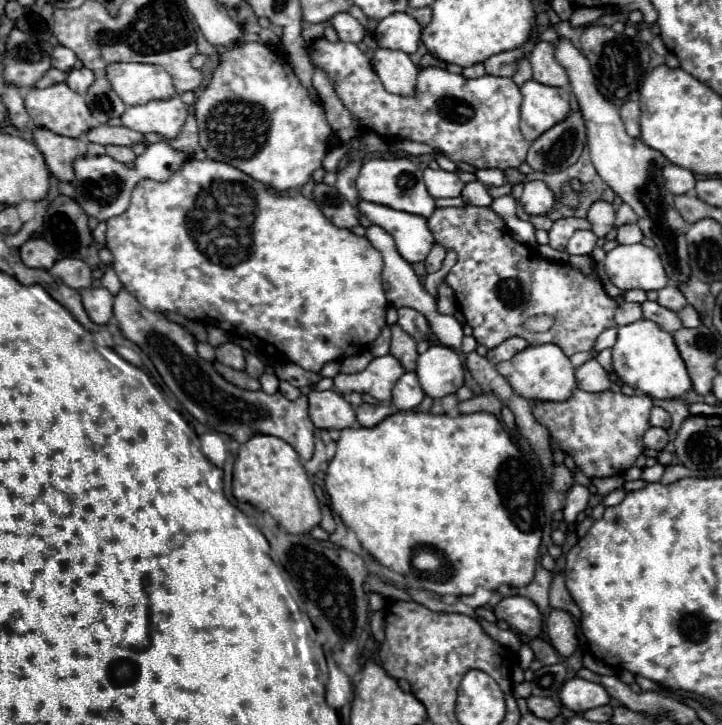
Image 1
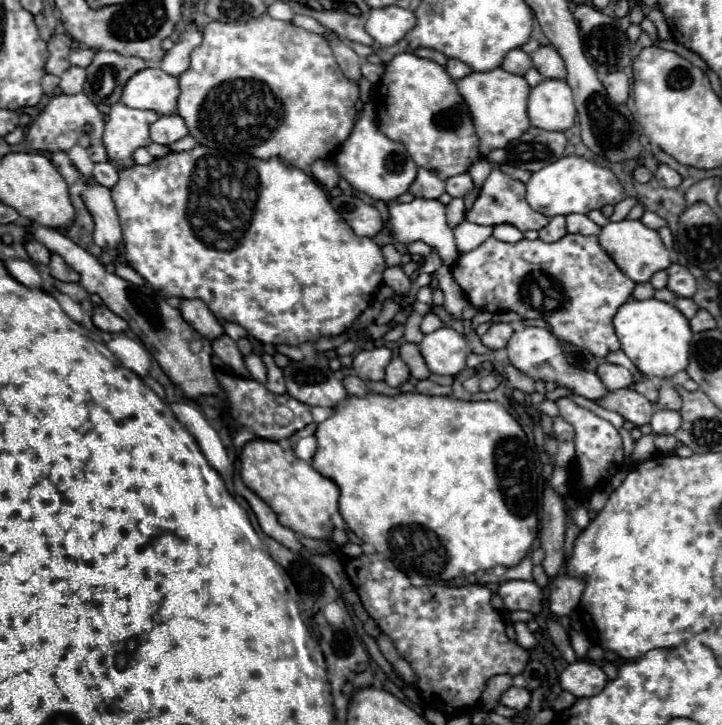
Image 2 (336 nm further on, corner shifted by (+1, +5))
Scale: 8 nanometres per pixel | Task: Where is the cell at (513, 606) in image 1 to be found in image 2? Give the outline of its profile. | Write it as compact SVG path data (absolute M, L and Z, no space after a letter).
M505 581L499 587L499 597L503 599L509 611L531 611L539 613L539 603L543 599L543 591L537 587L535 581Z

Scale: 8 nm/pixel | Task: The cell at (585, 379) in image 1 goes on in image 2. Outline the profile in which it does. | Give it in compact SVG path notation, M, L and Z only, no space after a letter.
M601 363L597 367L597 375L599 379L603 379L605 387L615 391L615 389L625 389L633 385L633 375L629 369L619 367L619 365L611 365L611 363Z

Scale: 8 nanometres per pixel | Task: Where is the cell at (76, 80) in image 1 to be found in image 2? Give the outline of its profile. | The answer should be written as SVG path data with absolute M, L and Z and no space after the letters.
M69 67L69 69L61 75L59 89L61 89L61 93L65 93L65 95L81 93L81 91L83 91L83 85L85 85L85 79L87 79L87 73L85 73L83 67Z

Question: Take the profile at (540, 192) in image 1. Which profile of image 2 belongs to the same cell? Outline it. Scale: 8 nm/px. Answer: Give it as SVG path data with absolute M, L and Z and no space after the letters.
M561 157L547 167L531 175L527 183L527 203L543 213L545 217L569 215L569 213L589 213L601 209L603 205L617 205L625 199L625 189L615 177L615 173L603 165L597 165L585 157Z

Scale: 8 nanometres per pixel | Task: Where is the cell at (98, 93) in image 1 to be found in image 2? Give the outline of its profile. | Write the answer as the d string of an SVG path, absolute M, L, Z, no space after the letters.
M97 51L93 63L87 67L85 95L95 103L113 105L121 99L121 91L129 77L149 67L141 57L127 57L115 51Z

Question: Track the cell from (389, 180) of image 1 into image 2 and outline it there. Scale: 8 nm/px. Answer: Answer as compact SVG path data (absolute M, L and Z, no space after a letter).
M365 103L361 117L357 119L351 135L343 141L339 153L335 155L339 175L357 191L367 193L373 199L381 201L393 201L399 195L403 195L409 185L413 183L417 175L417 165L413 163L411 155L407 155L407 149L385 137L379 129L375 129L375 107L373 103Z

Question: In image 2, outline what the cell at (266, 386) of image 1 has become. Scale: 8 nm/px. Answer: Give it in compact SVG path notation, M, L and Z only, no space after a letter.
M249 353L245 357L245 365L247 365L247 371L251 373L251 377L255 381L259 381L259 383L265 383L267 381L267 369L265 369L265 365L263 365L263 361L261 361L259 355Z

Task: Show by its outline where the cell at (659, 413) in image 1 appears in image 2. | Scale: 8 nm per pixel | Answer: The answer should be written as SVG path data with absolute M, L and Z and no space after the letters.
M671 377L661 381L657 409L673 409L673 411L681 409L681 397L679 397L679 391L677 391L677 383Z

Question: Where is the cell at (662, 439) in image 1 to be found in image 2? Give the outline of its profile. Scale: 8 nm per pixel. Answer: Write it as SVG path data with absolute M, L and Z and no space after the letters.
M657 409L651 419L651 427L655 435L673 435L681 427L679 411L671 409Z

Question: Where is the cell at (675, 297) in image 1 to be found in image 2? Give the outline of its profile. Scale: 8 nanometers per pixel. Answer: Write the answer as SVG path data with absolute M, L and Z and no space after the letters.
M671 265L667 269L667 273L669 273L667 287L677 297L693 297L695 289L697 289L697 283L695 283L695 277L689 273L687 267L683 267L683 265Z

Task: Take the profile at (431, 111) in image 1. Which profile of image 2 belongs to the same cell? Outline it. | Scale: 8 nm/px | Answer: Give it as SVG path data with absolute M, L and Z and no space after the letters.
M497 67L485 73L471 73L459 79L457 87L471 111L477 135L481 139L481 147L479 147L481 155L487 155L493 149L505 147L509 141L519 139L519 135L523 135L523 131L531 127L527 117L527 97L531 87L521 75L513 75Z

